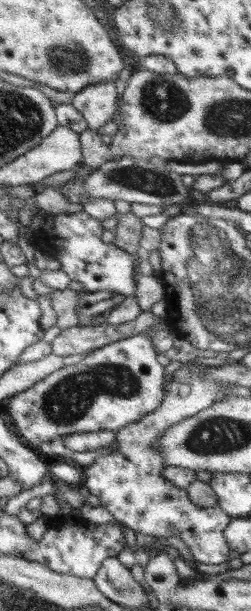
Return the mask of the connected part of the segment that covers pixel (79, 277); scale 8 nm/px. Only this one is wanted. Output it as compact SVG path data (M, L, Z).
M89 212L62 213L55 215L52 230L40 230L35 234L35 247L57 258L63 269L72 276L73 280L83 284L90 292L114 290L124 296L138 296L138 272L136 260L131 252L120 245L104 242L104 221L92 216Z

